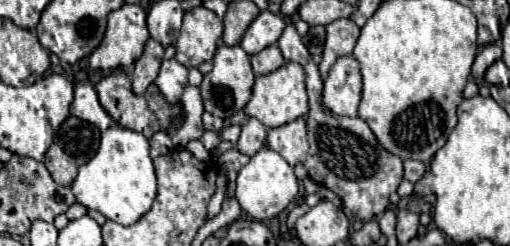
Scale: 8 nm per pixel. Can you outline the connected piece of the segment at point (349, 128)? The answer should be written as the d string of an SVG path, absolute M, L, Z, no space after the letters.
M288 23L278 39L278 47L286 61L300 63L306 71L306 87L310 97L310 111L306 115L308 123L308 157L304 167L308 175L322 187L332 189L344 201L344 209L352 213L360 221L370 221L376 215L384 213L390 205L388 197L402 183L402 159L388 153L378 141L368 123L360 117L340 117L334 115L322 103L322 79L318 73L318 65L312 61L308 49L304 47L298 31L292 23Z

